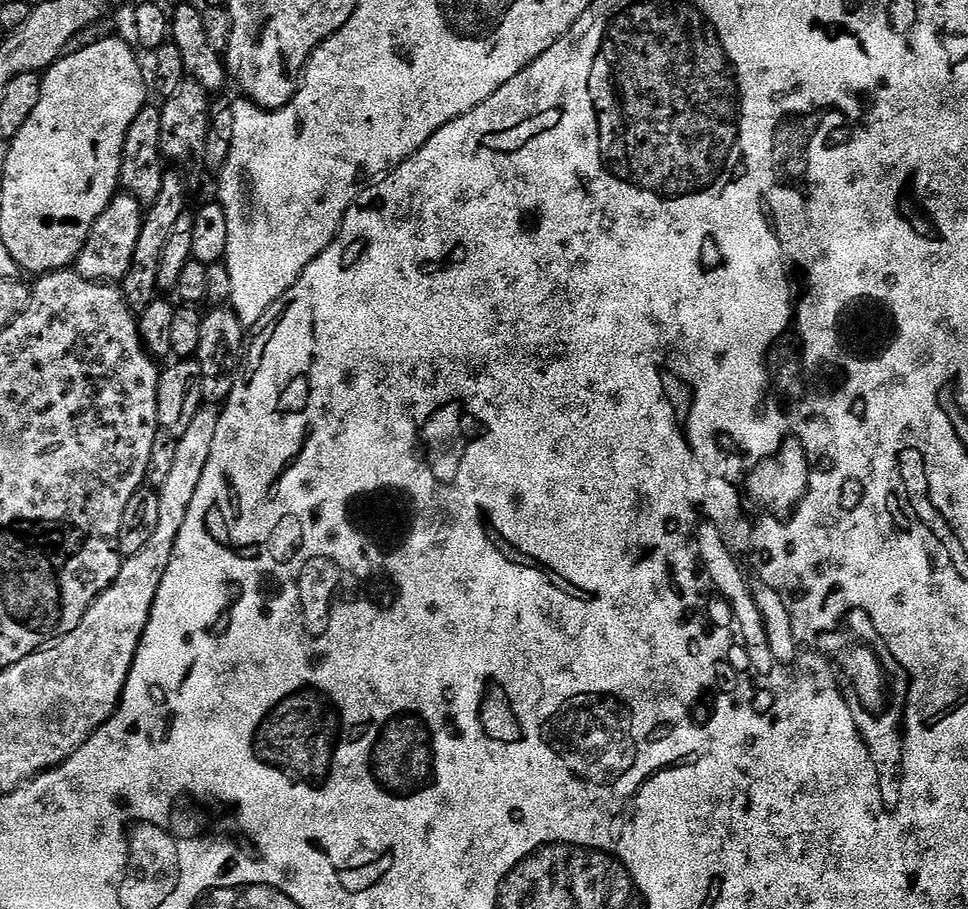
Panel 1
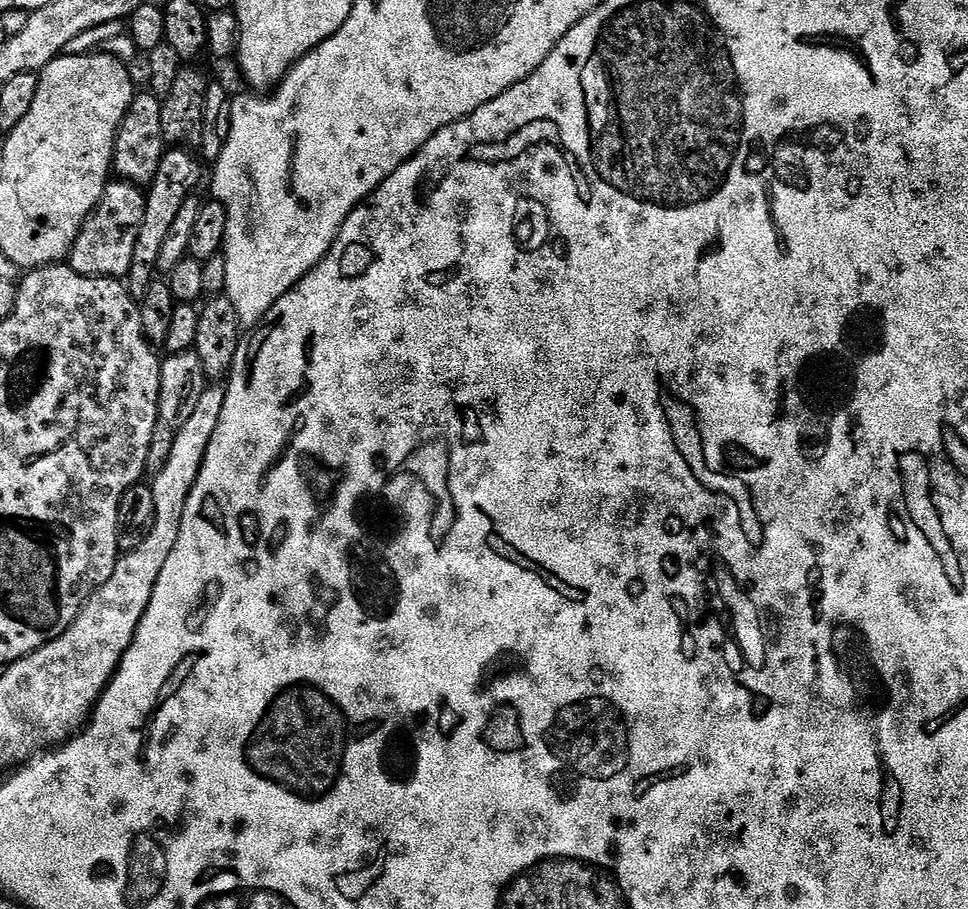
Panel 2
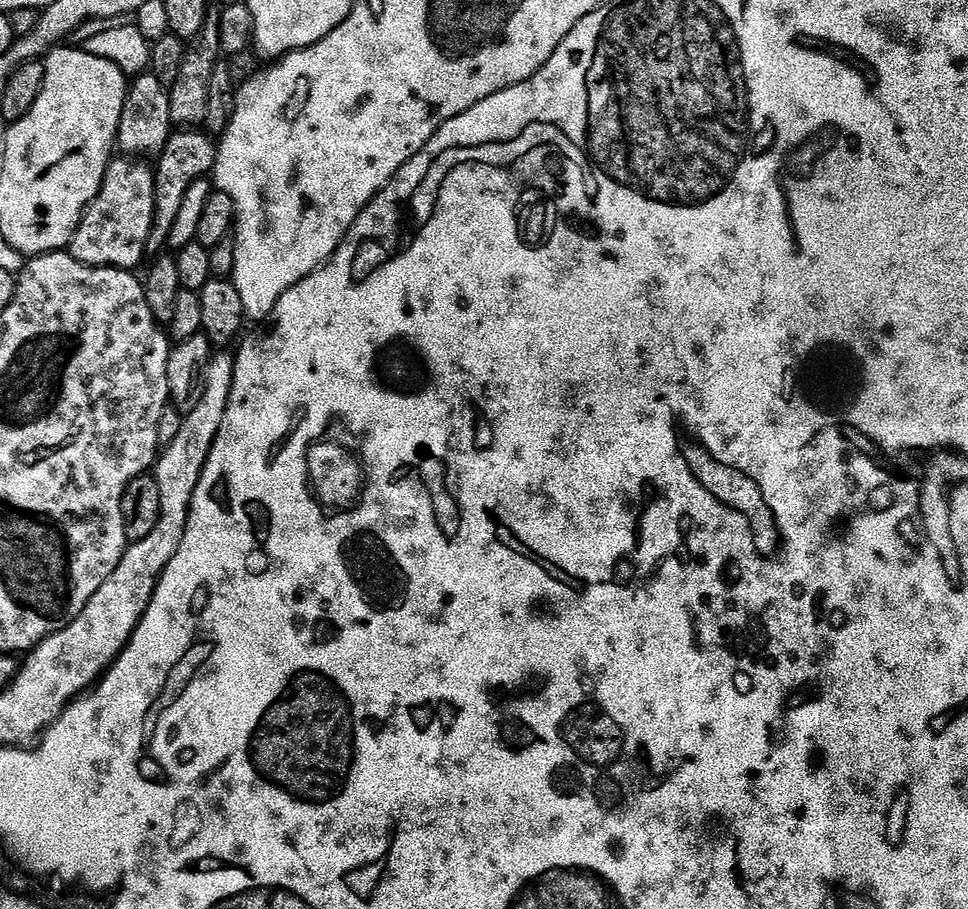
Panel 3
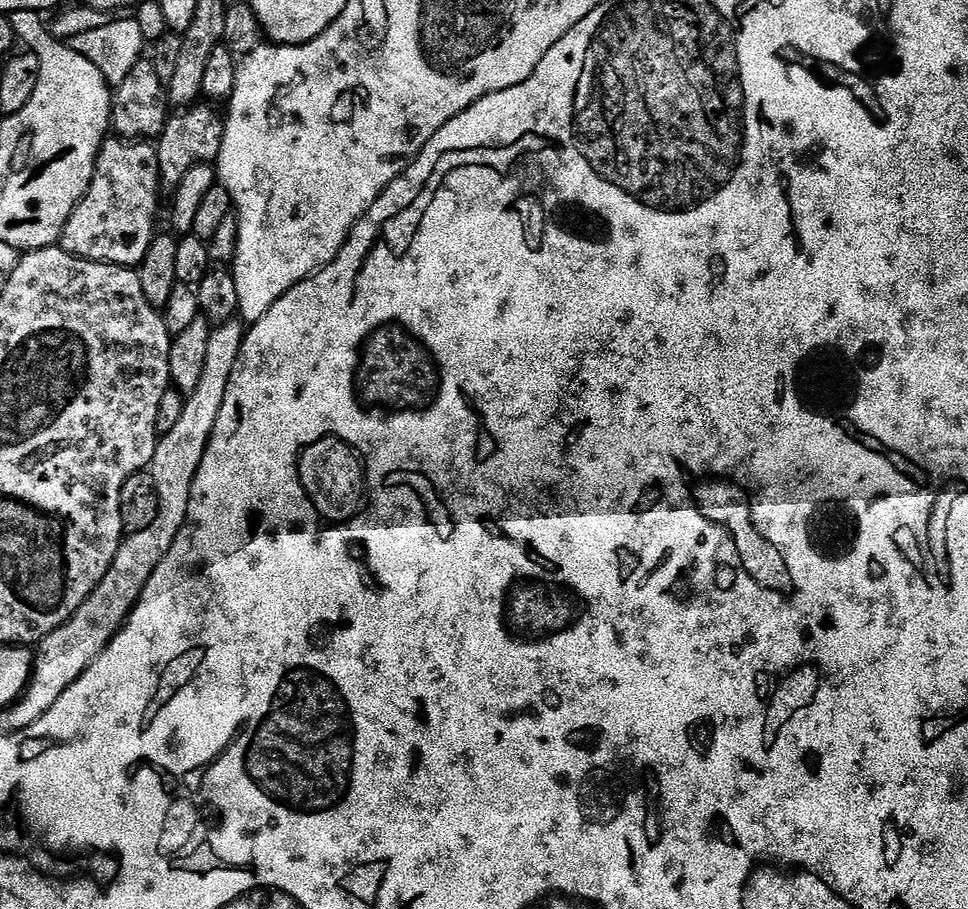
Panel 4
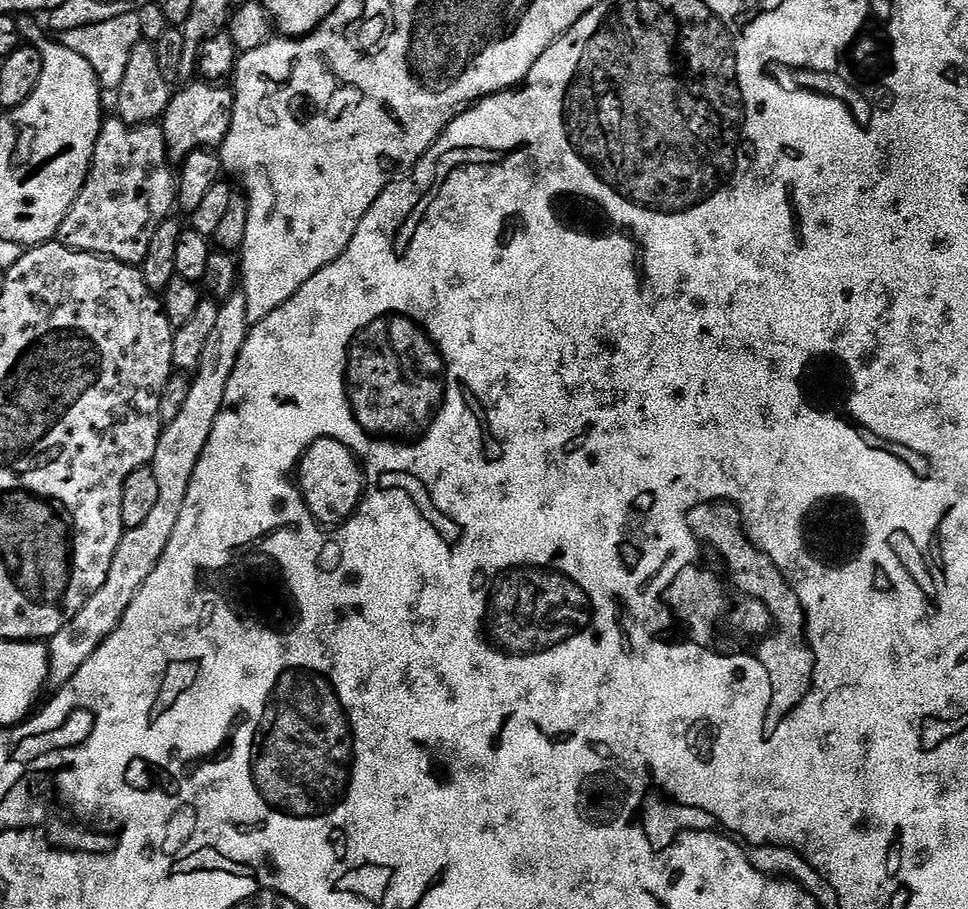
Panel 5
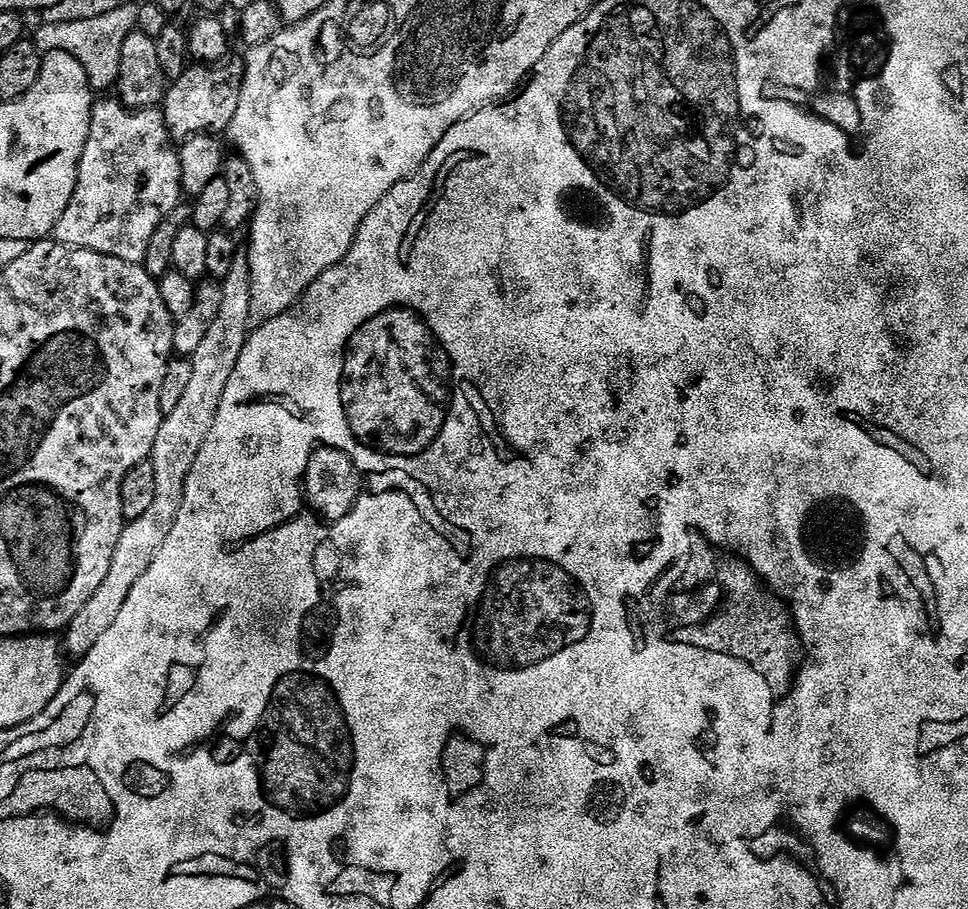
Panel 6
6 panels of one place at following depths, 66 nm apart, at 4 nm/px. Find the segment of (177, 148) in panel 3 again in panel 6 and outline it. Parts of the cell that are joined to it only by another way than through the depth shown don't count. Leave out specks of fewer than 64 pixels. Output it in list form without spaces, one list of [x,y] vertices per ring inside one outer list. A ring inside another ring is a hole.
[[[243,59],[231,60],[219,64],[193,63],[184,71],[182,78],[169,83],[162,111],[173,141],[183,142],[191,136],[227,133],[230,122],[234,122],[234,114],[238,114],[245,66]]]

